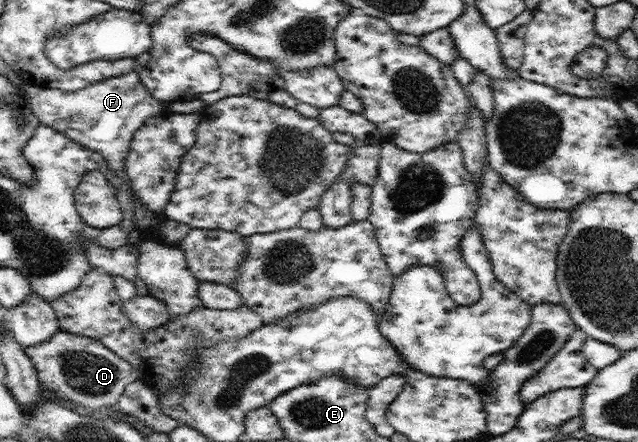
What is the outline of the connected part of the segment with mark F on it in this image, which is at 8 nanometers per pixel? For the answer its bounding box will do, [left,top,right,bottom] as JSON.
[23,70,164,187]

